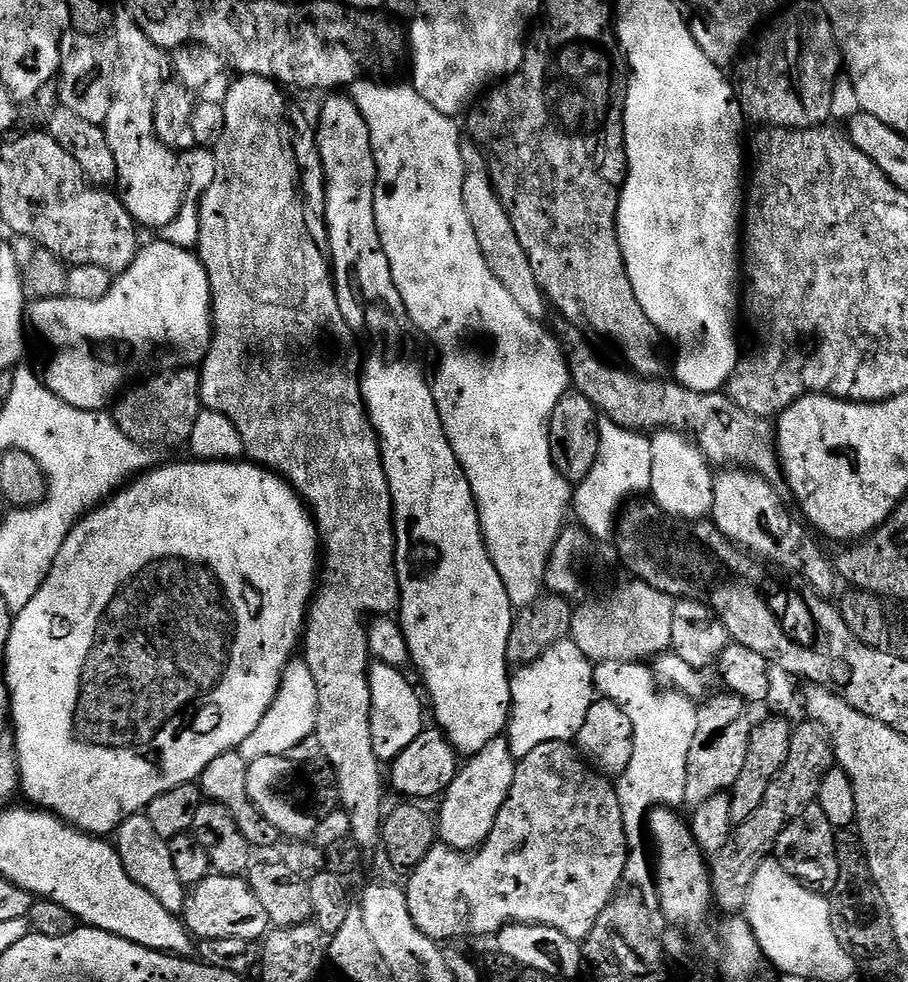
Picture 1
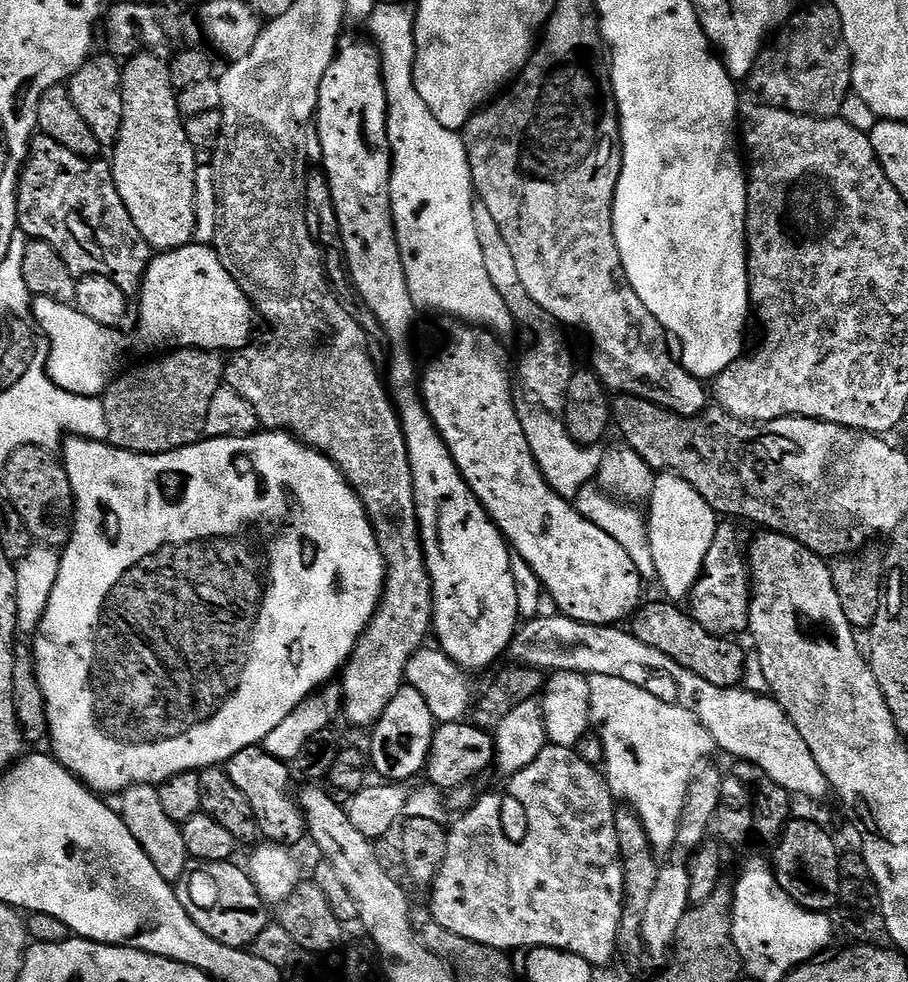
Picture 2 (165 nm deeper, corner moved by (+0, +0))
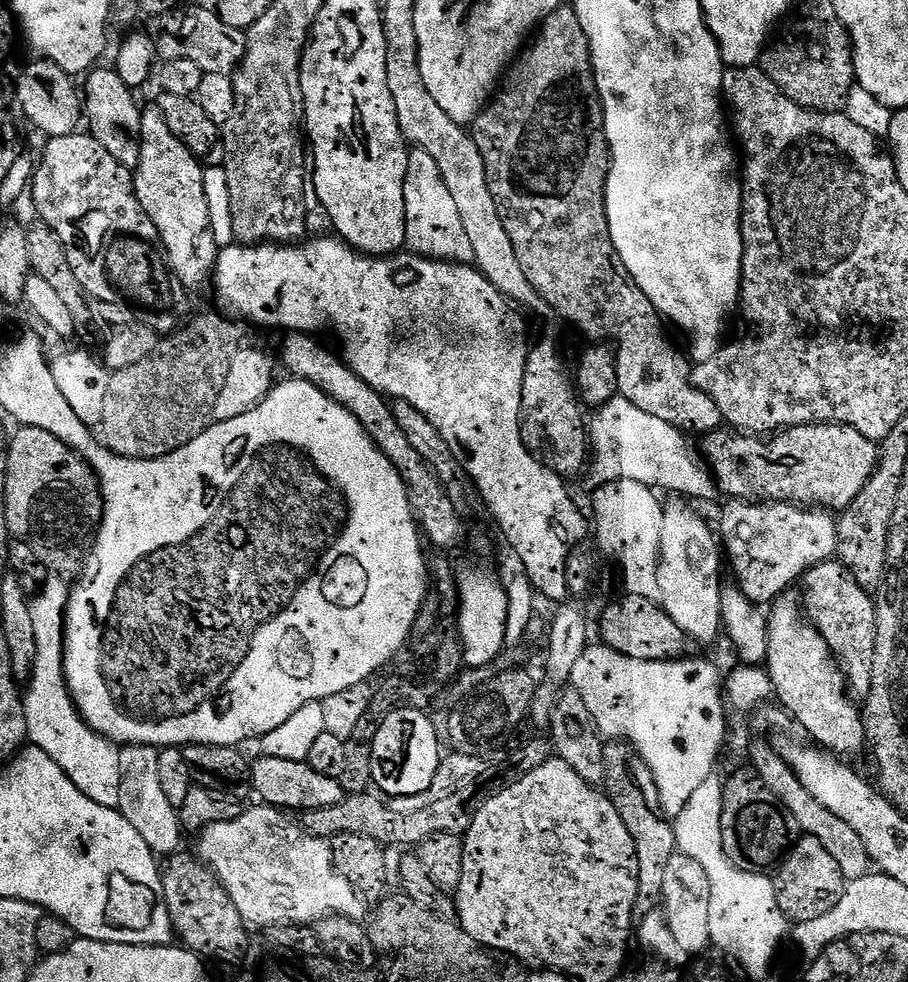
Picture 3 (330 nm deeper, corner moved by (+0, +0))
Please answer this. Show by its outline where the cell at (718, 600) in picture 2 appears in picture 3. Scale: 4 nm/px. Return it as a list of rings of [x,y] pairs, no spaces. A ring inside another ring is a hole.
[[[735,498],[727,501],[720,516],[718,540],[722,545],[726,564],[732,567],[735,587],[746,594],[746,598],[761,606],[771,605],[789,591],[792,583],[799,581],[805,572],[822,562],[833,559],[838,542],[837,517],[831,511],[819,506],[808,507],[798,504],[778,504],[775,502],[749,502]]]

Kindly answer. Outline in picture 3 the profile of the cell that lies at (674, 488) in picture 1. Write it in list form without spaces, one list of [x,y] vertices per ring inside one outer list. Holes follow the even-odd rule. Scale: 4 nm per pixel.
[[[680,498],[669,499],[664,504],[662,518],[662,542],[660,543],[660,565],[658,566],[659,605],[678,622],[678,626],[688,635],[689,641],[700,644],[712,644],[722,636],[722,621],[720,618],[720,564],[722,568],[722,548],[718,543],[715,531],[708,529],[708,524],[695,512],[691,503]]]

